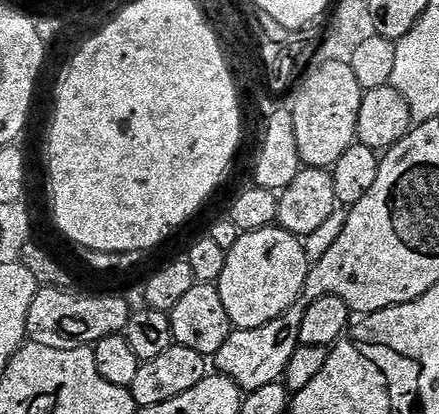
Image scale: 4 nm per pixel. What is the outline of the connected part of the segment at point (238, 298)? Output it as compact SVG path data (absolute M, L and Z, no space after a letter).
M278 225L240 234L236 245L227 253L225 273L221 273L217 284L221 301L225 301L225 313L229 313L236 328L264 327L269 321L284 315L294 303L300 302L308 270L307 249L300 236L284 231Z

